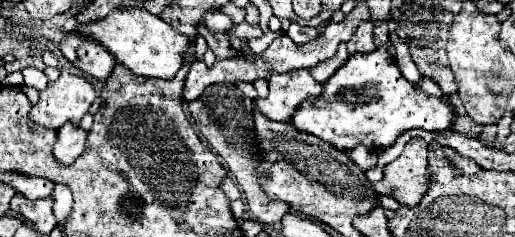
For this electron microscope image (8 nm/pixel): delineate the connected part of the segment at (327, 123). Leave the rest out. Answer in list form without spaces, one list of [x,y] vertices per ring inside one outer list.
[[[380,47],[372,53],[350,55],[350,59],[324,83],[322,93],[314,101],[304,101],[294,111],[290,125],[332,143],[336,149],[352,149],[358,143],[372,149],[374,147],[384,149],[384,147],[394,145],[398,135],[402,135],[408,129],[420,127],[426,131],[444,131],[452,125],[452,119],[454,119],[454,111],[450,107],[448,97],[440,91],[440,87],[432,79],[426,79],[426,77],[424,77],[424,83],[420,83],[418,87],[408,83],[400,75],[400,69],[392,63],[390,53],[384,47]]]

